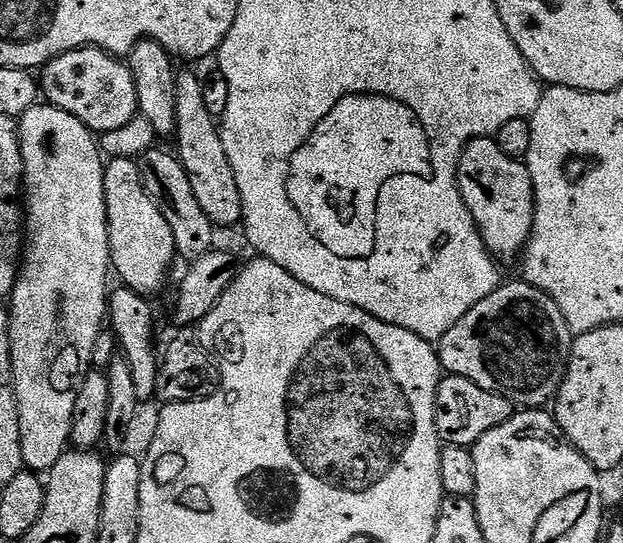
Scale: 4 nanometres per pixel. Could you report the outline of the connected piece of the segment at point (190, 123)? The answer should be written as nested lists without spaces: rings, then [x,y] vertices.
[[[182,68],[176,74],[177,119],[174,134],[174,152],[190,179],[190,188],[198,198],[202,211],[217,227],[239,226],[244,219],[242,195],[238,195],[238,179],[234,179],[234,167],[226,159],[226,147],[222,147],[222,135],[218,118],[210,115],[204,98],[204,81],[196,78],[190,70]]]

